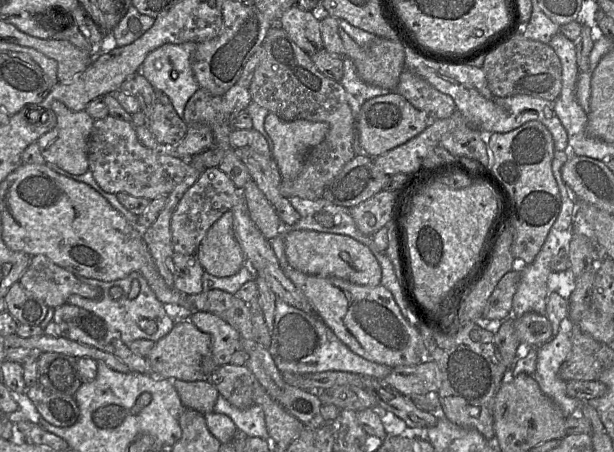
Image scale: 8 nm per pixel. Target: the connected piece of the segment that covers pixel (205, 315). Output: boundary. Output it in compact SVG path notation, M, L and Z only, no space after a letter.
M197 311L191 322L211 337L211 353L217 367L230 363L231 356L240 349L239 332L226 321L208 311Z

